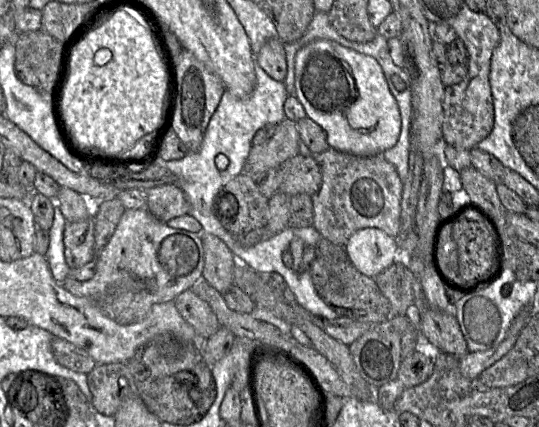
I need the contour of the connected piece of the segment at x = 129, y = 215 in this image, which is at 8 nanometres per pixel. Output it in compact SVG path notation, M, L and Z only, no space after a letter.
M146 208L125 209L111 239L95 259L94 276L84 282L70 275L63 287L77 297L96 301L120 325L141 322L152 306L174 301L202 278L204 249L201 235L171 228Z

